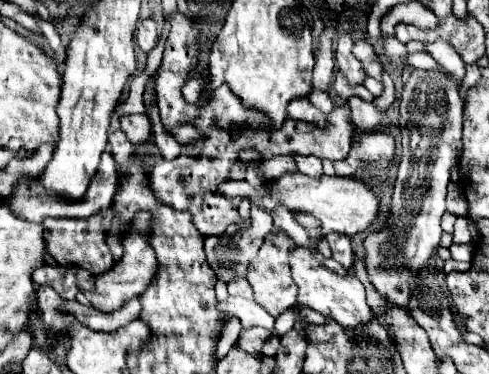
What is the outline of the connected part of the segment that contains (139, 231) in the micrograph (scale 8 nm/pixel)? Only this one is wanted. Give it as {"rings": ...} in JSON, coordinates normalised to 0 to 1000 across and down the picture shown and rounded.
{"rings":[[[278,570],[274,596],[270,596],[270,618],[262,623],[258,639],[249,639],[249,660],[254,660],[254,682],[249,693],[217,730],[204,730],[192,741],[192,778],[188,783],[172,783],[184,805],[188,821],[196,821],[209,837],[225,837],[241,821],[254,816],[258,799],[286,789],[299,778],[299,762],[307,762],[307,751],[315,746],[319,730],[319,687],[315,687],[315,666],[307,666],[307,570]]]}

